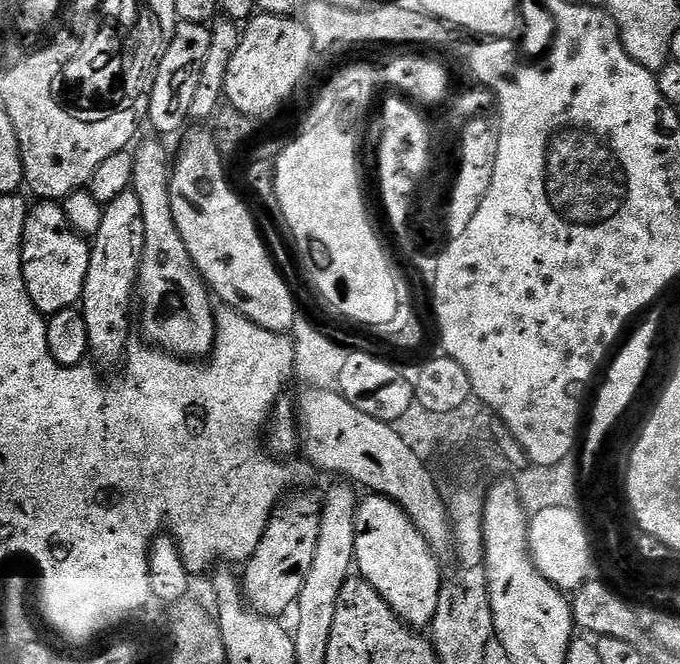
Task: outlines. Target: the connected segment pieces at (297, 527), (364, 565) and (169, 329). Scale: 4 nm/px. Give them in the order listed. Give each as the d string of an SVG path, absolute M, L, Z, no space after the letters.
M296 490L285 496L272 513L258 542L258 550L254 550L254 554L243 565L243 591L252 611L280 618L287 608L289 611L295 605L298 594L302 594L302 582L306 582L306 574L310 574L314 550L318 550L321 507L319 495Z
M368 494L365 497L356 505L355 571L359 579L370 582L370 586L382 594L386 606L394 610L403 624L417 630L427 629L438 610L441 561L402 506L385 495Z
M160 144L135 145L136 152L131 153L132 183L130 191L138 198L142 206L142 226L144 227L144 249L140 259L140 274L138 277L138 304L144 307L144 332L160 351L170 356L179 356L181 360L199 361L211 357L212 347L216 341L216 313L212 308L214 296L196 269L182 240L182 234L175 225L174 213L171 209L171 178L170 156Z

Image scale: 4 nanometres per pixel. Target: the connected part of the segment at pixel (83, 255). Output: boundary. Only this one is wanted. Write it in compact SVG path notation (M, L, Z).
M40 200L28 209L26 226L22 234L22 274L30 302L44 317L58 314L58 310L74 308L80 304L86 282L86 270L90 270L92 249L85 237L79 236L66 222L63 207L54 200Z

